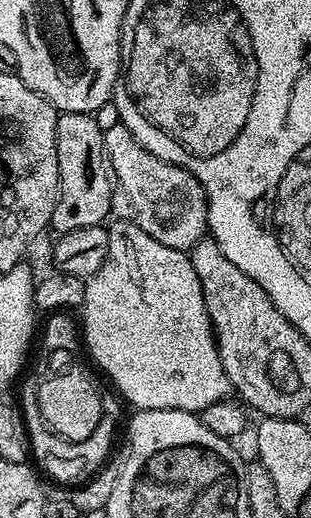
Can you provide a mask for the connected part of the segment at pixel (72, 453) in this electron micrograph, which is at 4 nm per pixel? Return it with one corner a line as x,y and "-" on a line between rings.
34,383
24,386
23,396
21,395
21,407
27,427
27,436
31,439
30,455
37,465
38,471
44,477
52,476
53,479
60,480
63,484
72,483
71,485
74,485
76,482
83,482
94,476
104,464
108,463
110,456
107,455
110,454
111,443
115,440
115,420
111,414
103,415
97,426
99,432
93,430
93,434
89,434
89,438
66,440
57,435
56,432
52,432
50,426
43,421
41,406
39,405
39,393

